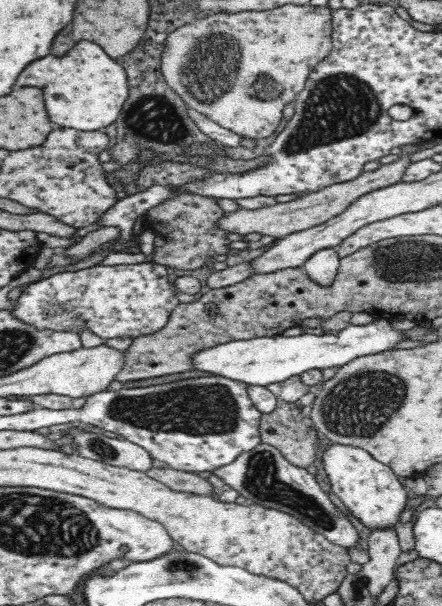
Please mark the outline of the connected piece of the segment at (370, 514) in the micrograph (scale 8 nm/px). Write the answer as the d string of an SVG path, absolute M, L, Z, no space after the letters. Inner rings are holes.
M336 443L324 451L322 462L330 479L331 490L358 521L371 531L395 529L396 524L400 523L400 515L407 508L410 495L389 466L378 462L362 448Z

